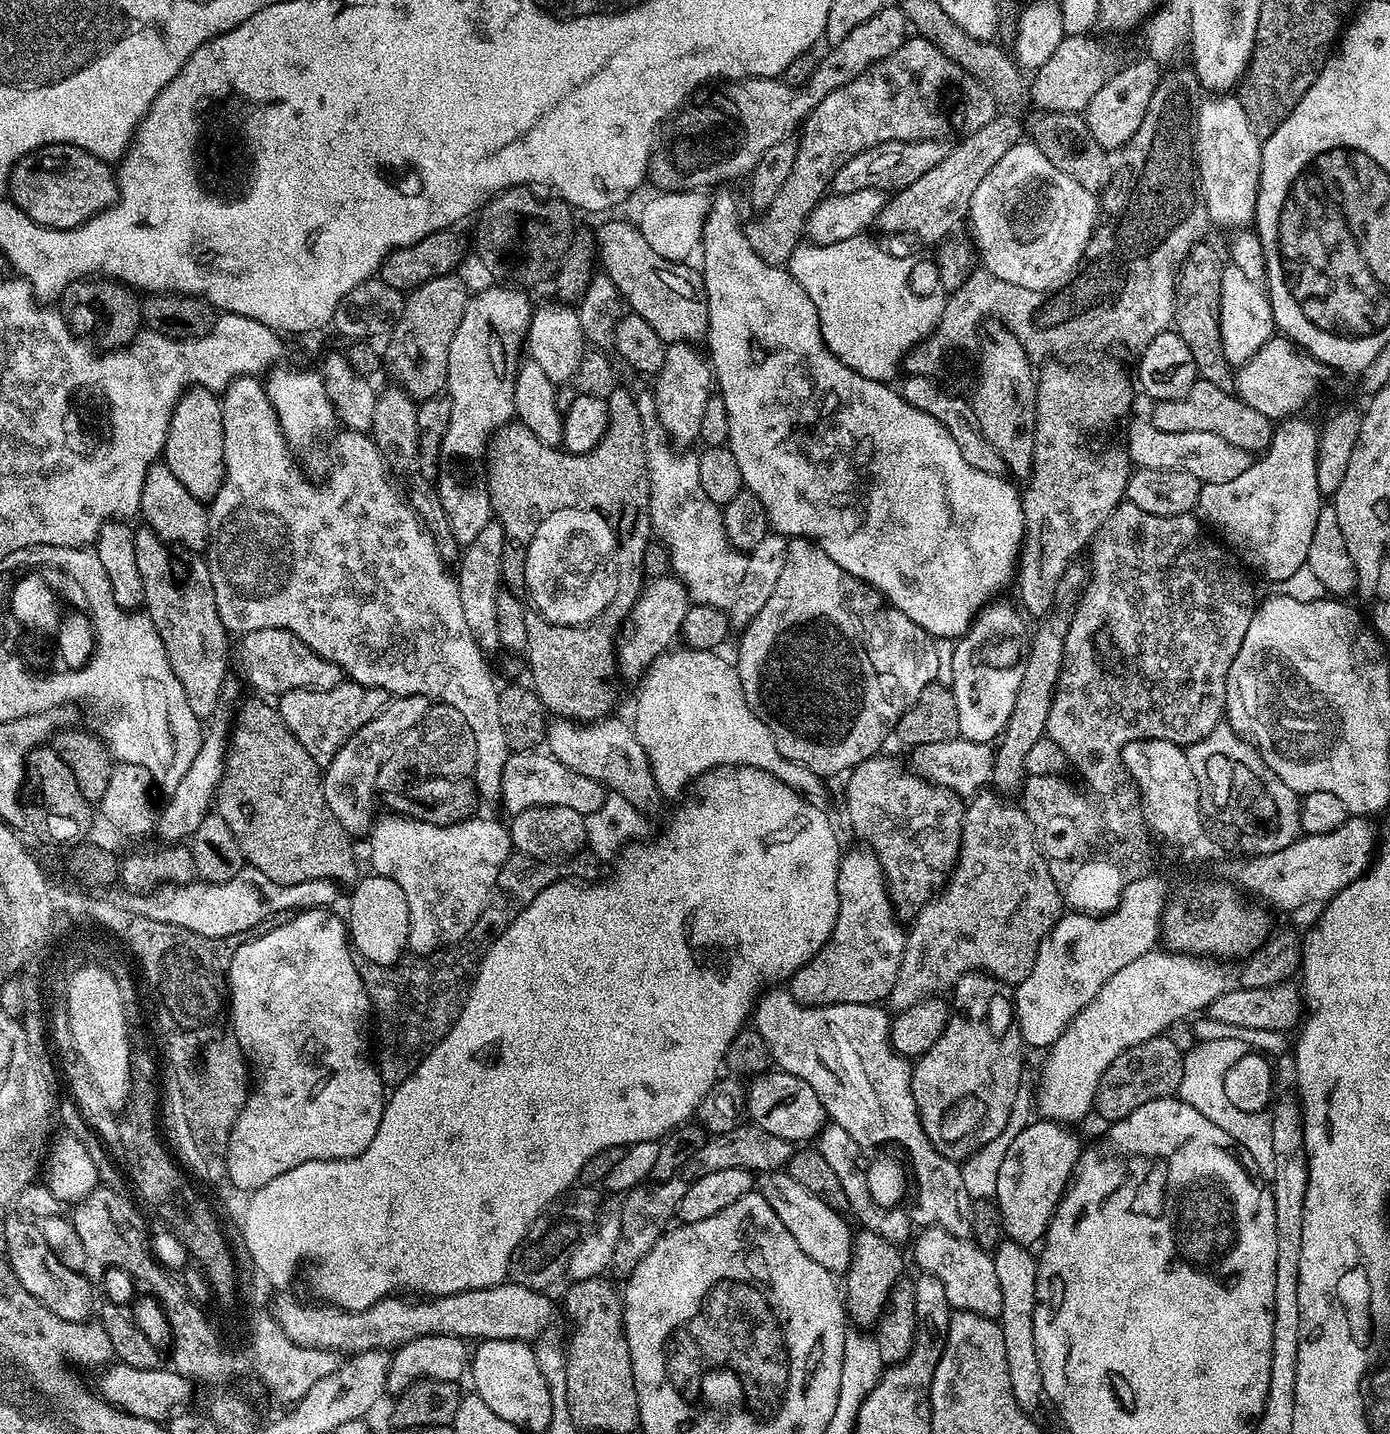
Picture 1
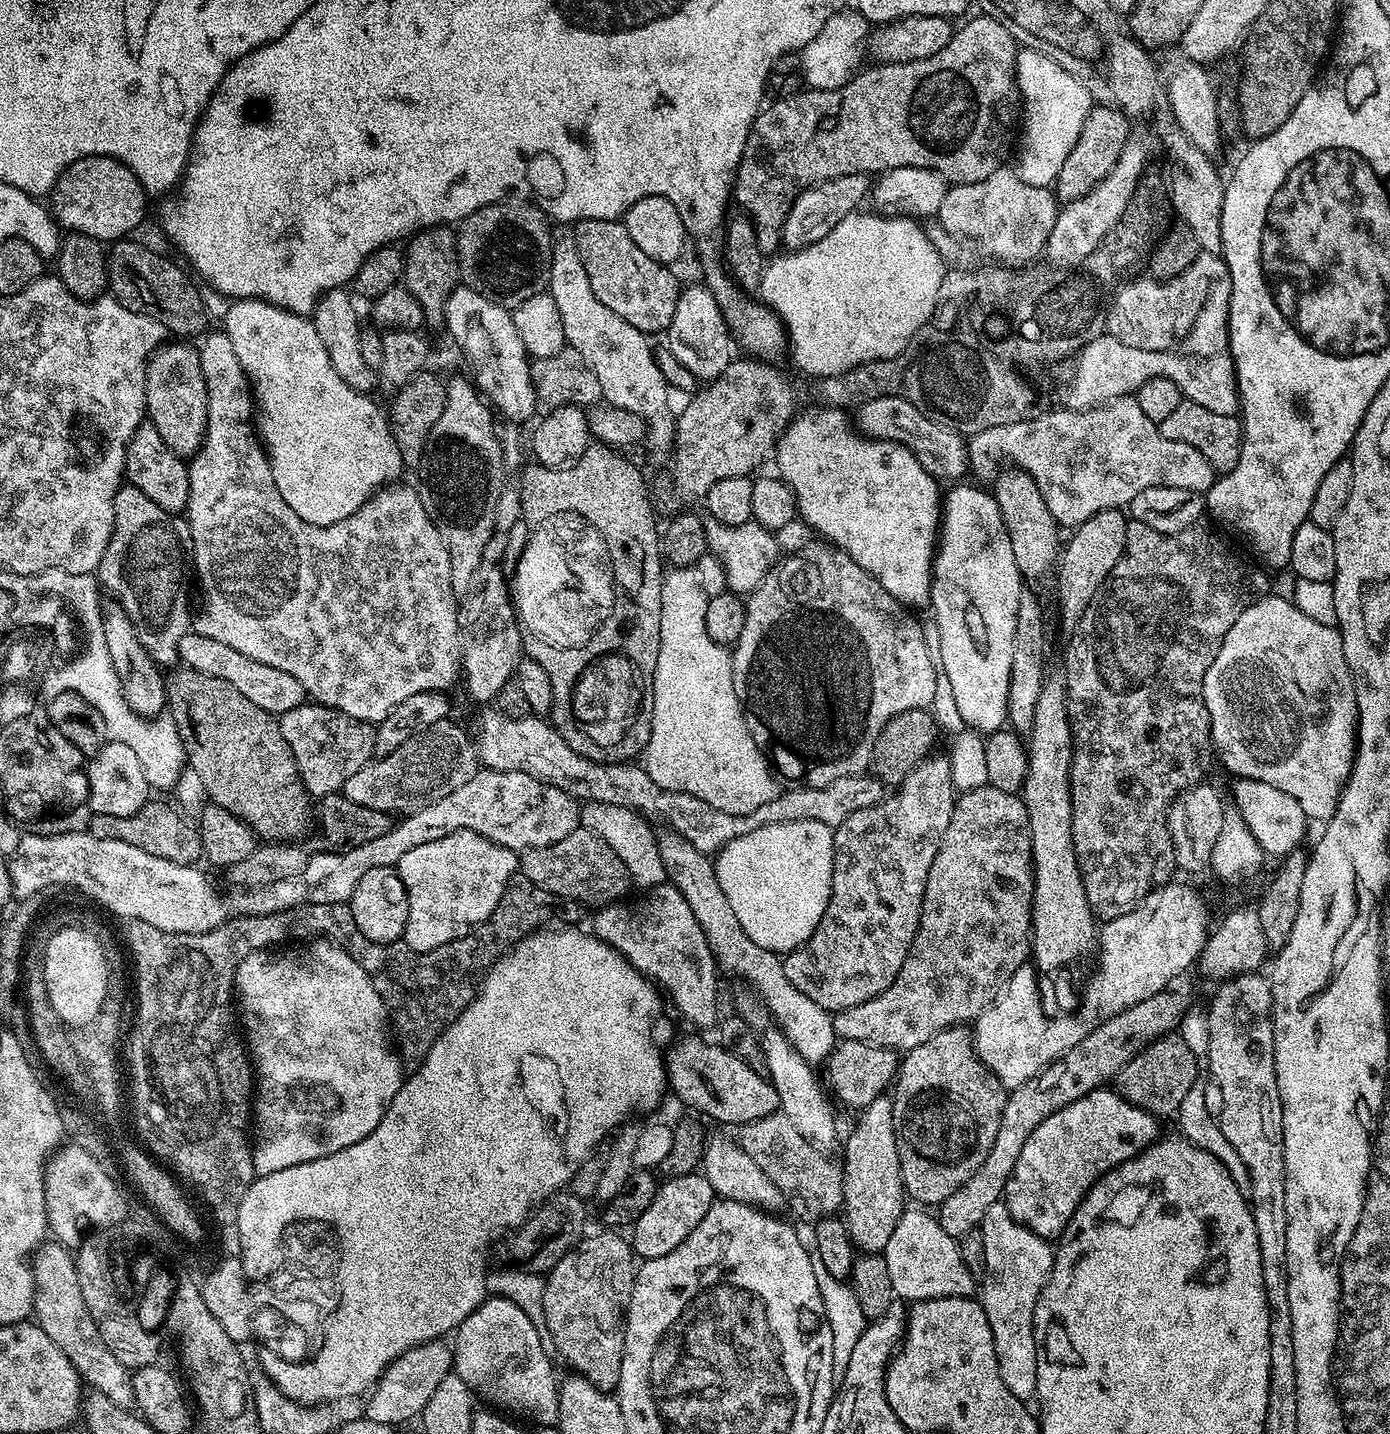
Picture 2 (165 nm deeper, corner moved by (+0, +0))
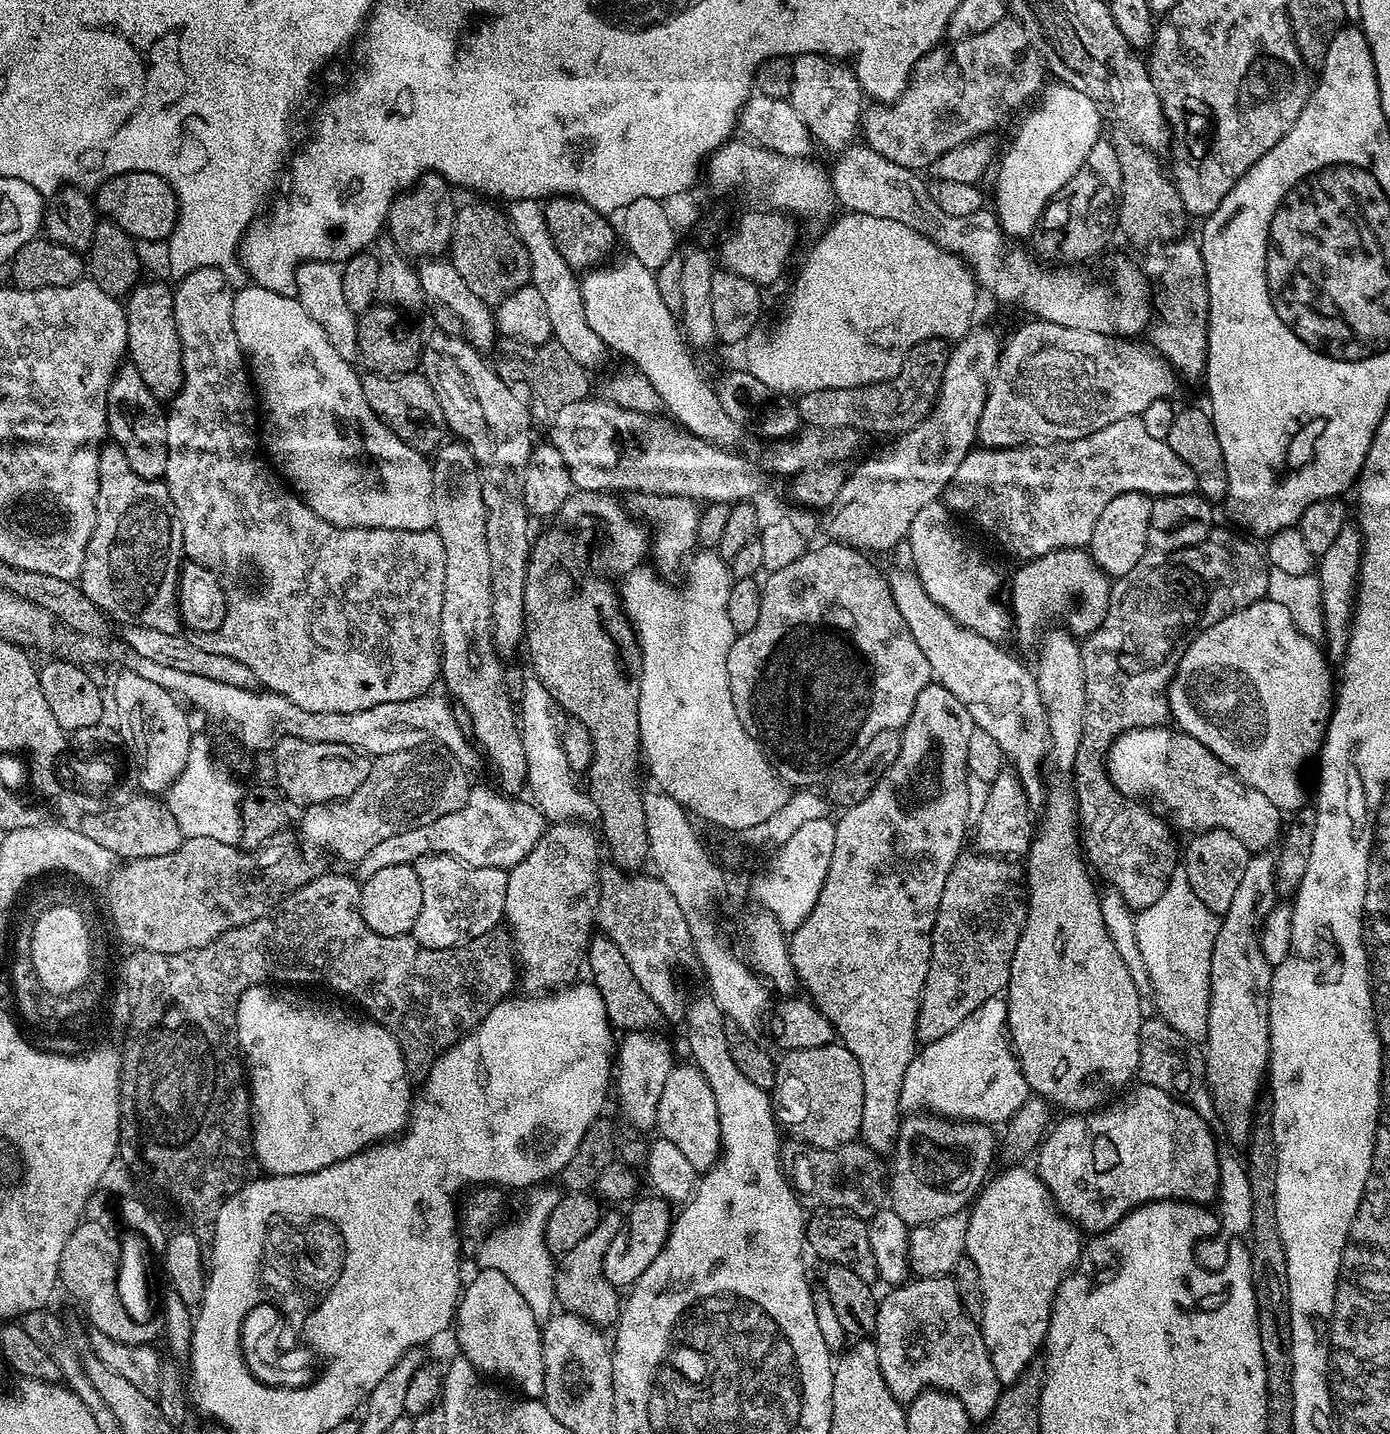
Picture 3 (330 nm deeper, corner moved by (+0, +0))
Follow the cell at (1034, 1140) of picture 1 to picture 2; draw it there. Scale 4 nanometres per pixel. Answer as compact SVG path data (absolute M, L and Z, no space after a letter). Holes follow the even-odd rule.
M1111 1087L1096 1088L1090 1095L1078 1098L1070 1106L1062 1106L1062 1110L1050 1114L1050 1118L1046 1118L1046 1122L1042 1122L1030 1138L1026 1138L1026 1146L1022 1146L1022 1155L1014 1166L1014 1174L1010 1174L1010 1182L1006 1182L1003 1204L1018 1223L1024 1224L1044 1240L1055 1241L1066 1230L1070 1218L1101 1176L1161 1139L1160 1124L1161 1121L1151 1112L1134 1106Z

